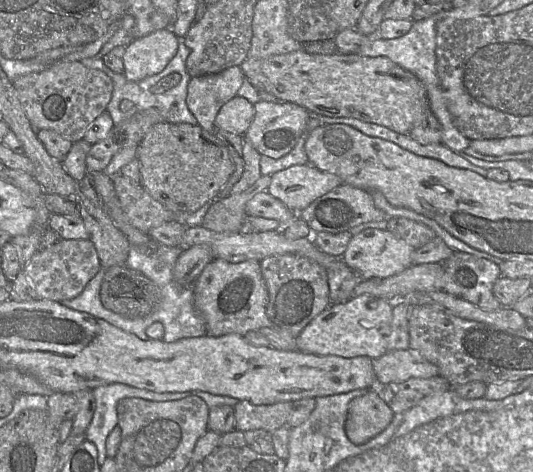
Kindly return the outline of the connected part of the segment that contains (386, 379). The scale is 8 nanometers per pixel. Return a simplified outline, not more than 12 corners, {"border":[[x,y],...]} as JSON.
{"border":[[410,349],[373,359],[377,384],[439,375]]}

